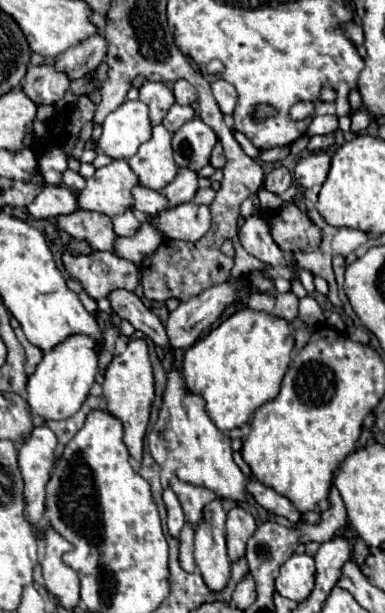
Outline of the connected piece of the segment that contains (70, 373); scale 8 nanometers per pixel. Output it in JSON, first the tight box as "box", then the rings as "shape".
{"box":[28,335,98,421],"shape":[[[74,335],[66,339],[52,351],[44,353],[42,361],[36,367],[36,373],[28,379],[28,409],[42,421],[60,421],[72,417],[80,411],[90,387],[94,385],[94,377],[98,373],[98,353],[94,349],[92,339],[86,335]]]}

